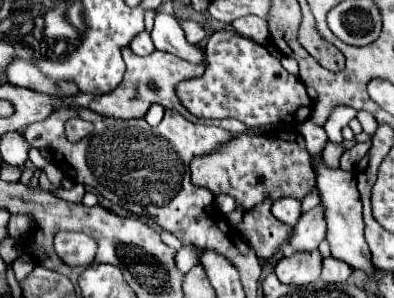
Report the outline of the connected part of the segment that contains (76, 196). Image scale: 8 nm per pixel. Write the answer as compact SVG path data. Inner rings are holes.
M75 184L71 190L63 190L63 188L55 188L53 194L61 200L67 200L67 202L81 202L83 194L85 194L85 186L83 184Z

